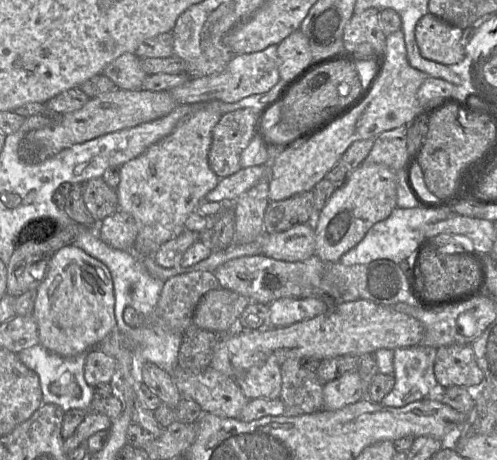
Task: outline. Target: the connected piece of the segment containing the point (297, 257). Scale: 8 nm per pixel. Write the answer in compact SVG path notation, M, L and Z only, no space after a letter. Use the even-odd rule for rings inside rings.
M306 223L291 227L290 229L261 235L262 255L287 262L304 261L314 255L315 252L315 231Z

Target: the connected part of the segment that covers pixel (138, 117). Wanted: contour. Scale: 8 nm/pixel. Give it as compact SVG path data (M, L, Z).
M118 88L111 92L103 93L94 98L90 98L90 100L78 110L63 115L56 115L60 118L56 119L56 122L50 126L28 131L18 145L18 157L23 163L36 165L75 144L80 144L107 133L132 128L139 124L150 122L166 116L178 105L178 102L169 91L156 92L143 89L124 90Z

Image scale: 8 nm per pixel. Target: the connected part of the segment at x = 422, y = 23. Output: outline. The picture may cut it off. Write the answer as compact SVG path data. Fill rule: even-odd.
M428 13L417 23L416 41L421 55L444 65L456 65L466 58L461 44L463 30Z

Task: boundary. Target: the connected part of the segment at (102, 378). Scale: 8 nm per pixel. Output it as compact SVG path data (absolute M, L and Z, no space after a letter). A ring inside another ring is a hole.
M97 348L87 351L84 365L84 379L90 386L99 383L113 384L117 378L117 361Z

